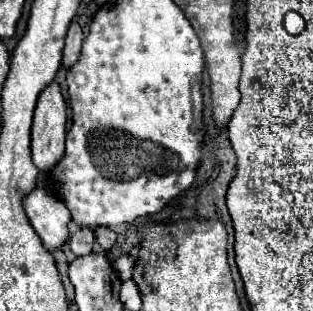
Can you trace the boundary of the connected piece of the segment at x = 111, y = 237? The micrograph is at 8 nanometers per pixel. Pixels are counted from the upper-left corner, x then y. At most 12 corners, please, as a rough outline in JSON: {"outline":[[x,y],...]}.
{"outline":[[97,228],[95,236],[103,250],[109,250],[117,240],[111,228]]}

